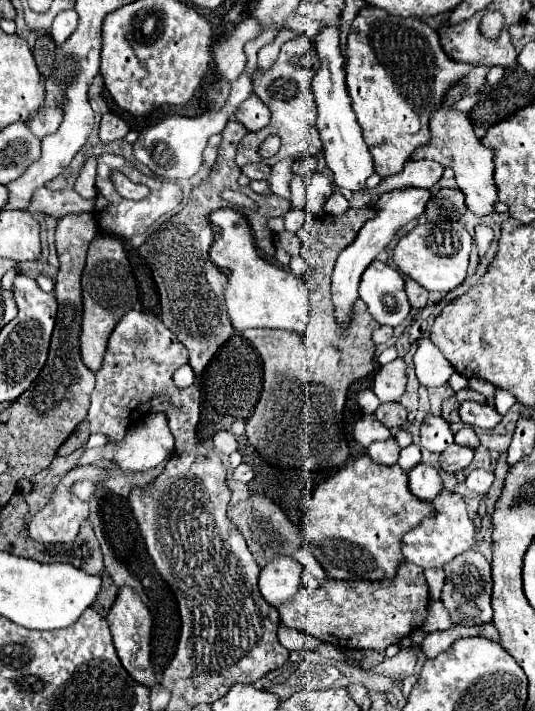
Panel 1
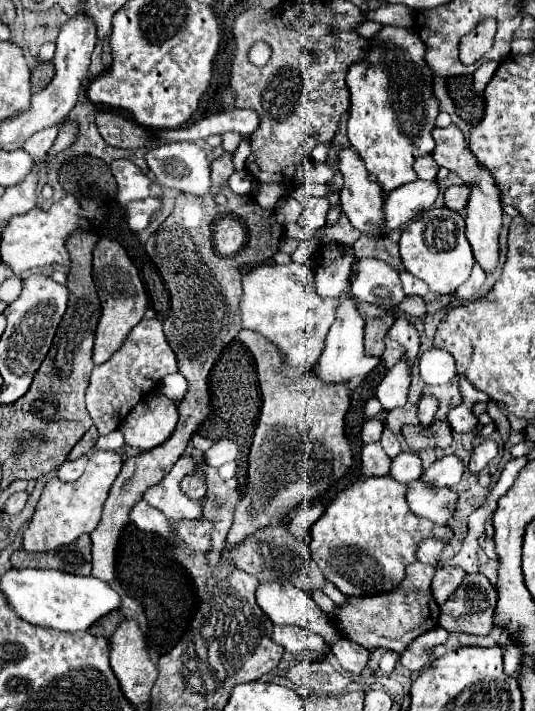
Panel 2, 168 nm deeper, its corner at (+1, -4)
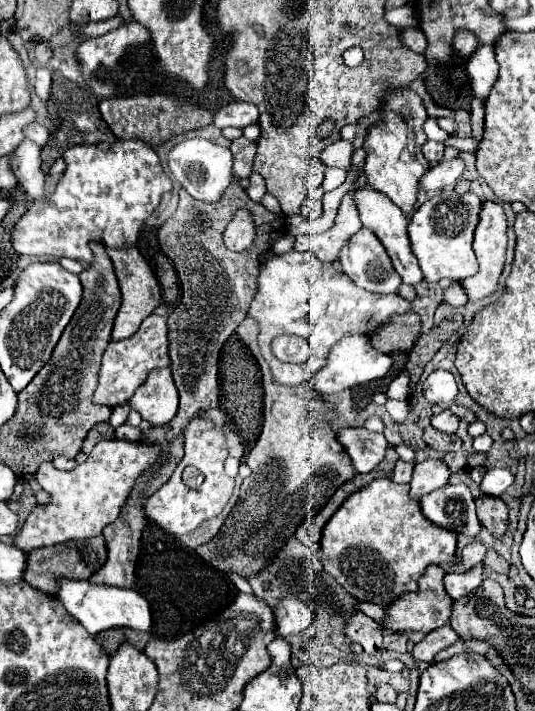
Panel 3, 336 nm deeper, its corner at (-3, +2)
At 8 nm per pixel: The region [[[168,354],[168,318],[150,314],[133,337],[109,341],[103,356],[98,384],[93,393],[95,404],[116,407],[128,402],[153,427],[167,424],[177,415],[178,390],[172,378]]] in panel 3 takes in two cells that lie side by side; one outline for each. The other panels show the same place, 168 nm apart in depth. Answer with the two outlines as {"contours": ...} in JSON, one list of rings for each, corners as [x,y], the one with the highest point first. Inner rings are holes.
{"contours":[[[[150,314],[141,323],[141,327],[133,337],[124,340],[109,341],[103,356],[102,366],[98,376],[98,384],[93,393],[95,404],[116,407],[128,402],[134,396],[141,384],[145,383],[149,371],[155,368],[170,367],[171,360],[168,354],[168,318]]],[[[170,367],[149,371],[145,383],[136,389],[128,403],[153,427],[161,427],[172,420],[177,415],[179,396]]]]}

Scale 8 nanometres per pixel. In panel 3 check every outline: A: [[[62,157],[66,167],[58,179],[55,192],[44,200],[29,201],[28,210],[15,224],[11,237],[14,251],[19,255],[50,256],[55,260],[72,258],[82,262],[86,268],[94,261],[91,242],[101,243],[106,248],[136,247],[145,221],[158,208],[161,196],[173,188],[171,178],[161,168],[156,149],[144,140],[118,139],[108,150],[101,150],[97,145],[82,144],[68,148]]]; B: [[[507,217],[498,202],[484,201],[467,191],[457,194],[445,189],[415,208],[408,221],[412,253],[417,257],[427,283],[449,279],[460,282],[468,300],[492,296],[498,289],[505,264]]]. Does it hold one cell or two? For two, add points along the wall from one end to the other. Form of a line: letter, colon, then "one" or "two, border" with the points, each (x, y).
A: one
B: two, border (484, 201), (479, 212), (471, 244), (478, 269), (469, 277), (459, 281)

